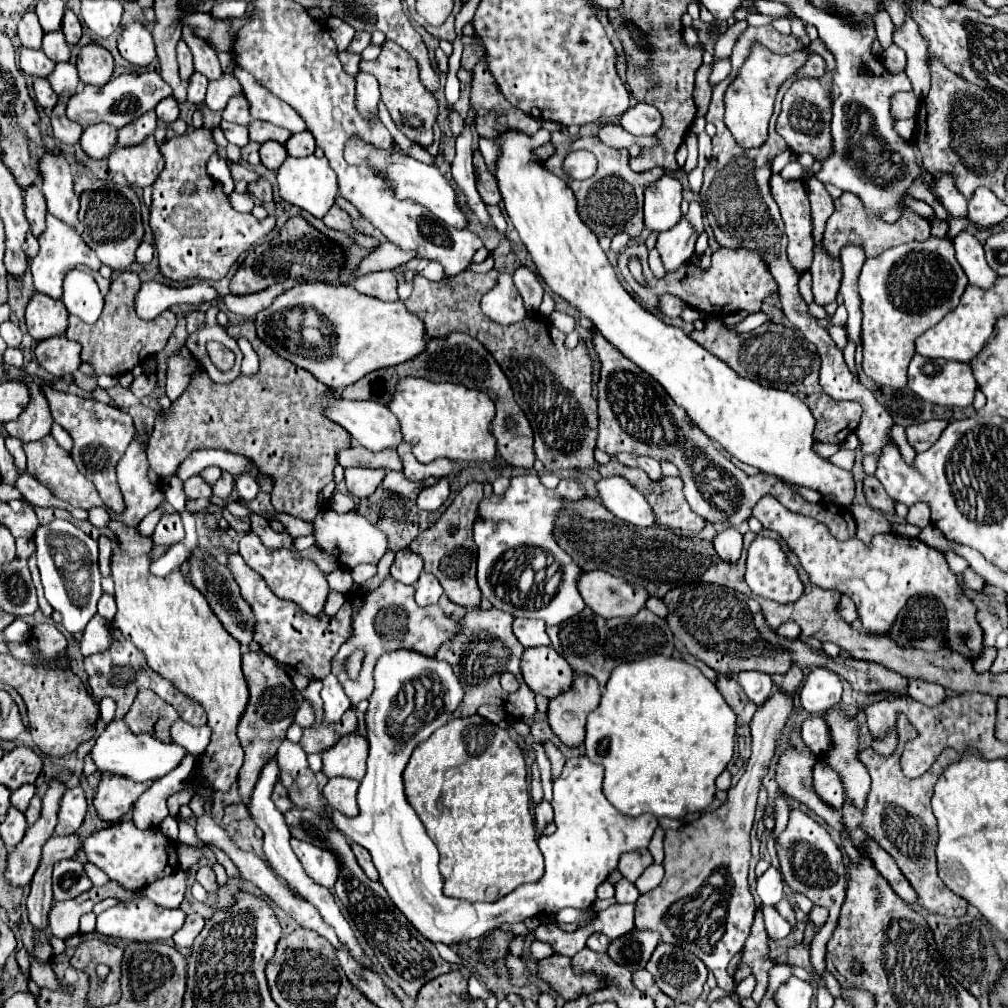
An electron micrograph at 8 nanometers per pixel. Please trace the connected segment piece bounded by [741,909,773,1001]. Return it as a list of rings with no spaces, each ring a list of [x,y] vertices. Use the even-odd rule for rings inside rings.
[[[761,909],[755,915],[755,921],[751,925],[751,935],[745,943],[745,953],[741,963],[749,963],[753,967],[753,975],[757,979],[757,987],[753,991],[753,999],[761,1001],[767,987],[769,987],[769,969],[773,967],[769,959],[769,947],[767,947],[767,931],[763,925],[763,913]]]

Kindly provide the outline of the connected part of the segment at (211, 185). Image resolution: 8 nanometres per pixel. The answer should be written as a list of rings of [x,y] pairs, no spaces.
[[[197,129],[189,135],[161,143],[165,169],[153,183],[149,223],[159,253],[161,273],[167,279],[185,281],[195,277],[205,281],[219,281],[227,275],[231,265],[249,245],[271,233],[275,227],[275,217],[259,221],[251,213],[237,213],[231,207],[221,183],[211,179],[205,171],[205,163],[215,151],[217,145],[213,143],[207,129]]]

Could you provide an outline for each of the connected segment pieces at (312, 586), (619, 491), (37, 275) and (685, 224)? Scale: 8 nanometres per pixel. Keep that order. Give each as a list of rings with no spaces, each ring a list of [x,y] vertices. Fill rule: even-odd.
[[[247,531],[243,539],[239,541],[239,555],[253,571],[257,571],[267,581],[269,589],[277,593],[279,599],[289,599],[297,603],[299,607],[303,607],[305,613],[323,611],[323,605],[325,605],[330,589],[325,573],[311,559],[303,559],[295,551],[289,551],[289,549],[269,549],[263,545],[259,535],[253,531]]]
[[[623,477],[601,479],[597,483],[597,489],[603,505],[619,519],[637,527],[655,525],[655,513],[651,505],[627,479]]]
[[[47,215],[47,231],[39,237],[39,255],[31,259],[31,273],[33,273],[33,281],[35,281],[35,289],[49,295],[51,299],[59,299],[61,297],[61,283],[67,271],[75,269],[77,265],[87,265],[89,269],[97,271],[101,267],[101,261],[97,259],[97,255],[93,253],[93,249],[87,247],[87,243],[81,239],[81,235],[63,225],[63,221],[55,219],[53,215]]]
[[[685,215],[673,229],[659,233],[657,249],[659,249],[659,255],[661,255],[667,271],[675,271],[679,265],[683,265],[685,261],[691,259],[697,237],[699,237],[699,233],[693,229],[693,225],[689,223],[689,219]]]

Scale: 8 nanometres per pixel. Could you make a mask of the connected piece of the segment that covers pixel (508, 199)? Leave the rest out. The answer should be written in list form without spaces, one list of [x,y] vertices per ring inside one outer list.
[[[539,129],[535,135],[525,135],[521,131],[505,131],[499,137],[501,155],[495,165],[495,177],[499,183],[499,191],[503,195],[503,205],[507,215],[511,217],[515,229],[519,231],[521,241],[525,243],[531,259],[537,265],[537,271],[545,279],[551,293],[567,299],[577,311],[591,319],[597,331],[615,345],[627,359],[639,365],[645,373],[649,373],[655,381],[663,385],[663,389],[673,397],[673,401],[683,407],[689,417],[711,437],[715,439],[729,455],[737,457],[739,461],[757,467],[761,473],[773,475],[789,485],[799,485],[821,493],[823,497],[831,497],[837,505],[851,507],[855,497],[855,483],[851,471],[847,471],[829,463],[813,451],[813,429],[815,419],[809,407],[795,395],[787,391],[779,391],[773,387],[763,387],[755,381],[739,377],[729,365],[719,361],[707,349],[691,341],[681,329],[663,323],[653,313],[645,311],[619,283],[615,271],[599,245],[597,235],[581,221],[577,213],[577,199],[573,191],[565,185],[563,179],[549,173],[543,163],[535,157],[535,149],[551,141],[551,133]]]

